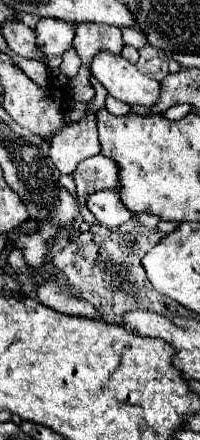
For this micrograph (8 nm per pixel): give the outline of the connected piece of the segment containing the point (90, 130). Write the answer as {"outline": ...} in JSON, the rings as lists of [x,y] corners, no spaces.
{"outline":[[[86,110],[82,120],[58,130],[50,140],[50,158],[62,174],[72,174],[84,158],[94,154],[100,154],[94,110]]]}

